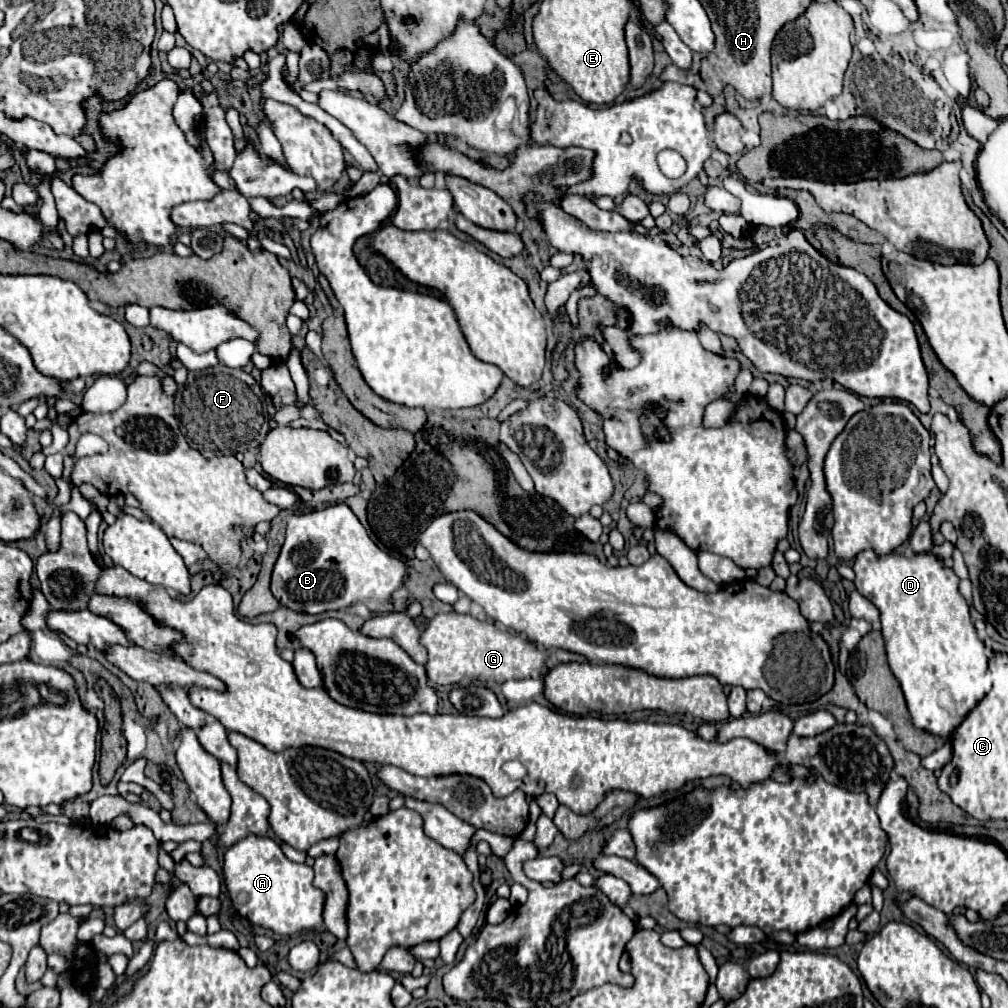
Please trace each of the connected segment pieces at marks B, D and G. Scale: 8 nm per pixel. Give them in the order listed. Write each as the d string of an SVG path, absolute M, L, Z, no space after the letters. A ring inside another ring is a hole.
M334 504L318 512L288 518L286 538L272 572L272 594L282 606L306 614L340 610L360 600L370 600L370 610L374 612L388 612L392 610L390 604L392 592L402 584L404 576L406 576L406 564L382 552L370 540L368 532L346 504Z
M868 548L854 556L852 570L856 574L856 590L880 610L888 664L902 686L914 726L948 740L950 732L990 690L984 680L984 674L988 670L988 658L984 654L984 644L978 638L970 620L968 604L958 592L960 578L954 574L952 568L946 568L940 556L934 552L922 552L914 554L912 558L906 558L894 552L880 556L872 548Z
M436 614L420 634L420 644L428 650L426 674L430 684L448 686L458 684L464 678L506 682L518 678L540 678L546 674L546 650L538 648L516 632L502 630L494 624L480 622L470 614Z

